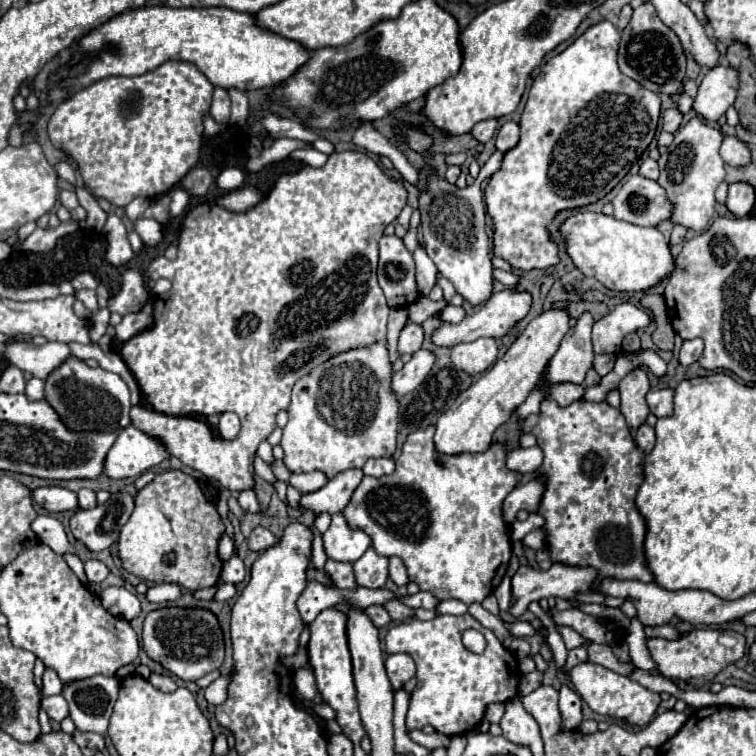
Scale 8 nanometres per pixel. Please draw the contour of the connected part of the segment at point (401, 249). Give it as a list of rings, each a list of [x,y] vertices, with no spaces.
[[[383,236],[379,240],[377,280],[381,290],[385,292],[389,308],[393,298],[403,300],[403,304],[411,304],[419,298],[415,284],[415,262],[411,252],[403,246],[401,238]]]

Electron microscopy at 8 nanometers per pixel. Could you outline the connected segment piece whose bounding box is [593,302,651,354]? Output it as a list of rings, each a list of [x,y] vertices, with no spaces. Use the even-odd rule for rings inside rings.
[[[629,302],[619,304],[599,322],[593,324],[593,348],[595,354],[615,354],[621,350],[621,342],[629,332],[639,328],[639,322],[647,326],[649,314]]]

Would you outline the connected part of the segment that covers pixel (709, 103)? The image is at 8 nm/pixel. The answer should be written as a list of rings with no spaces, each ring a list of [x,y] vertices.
[[[715,66],[699,84],[693,110],[705,122],[717,122],[737,96],[737,70],[731,66]]]

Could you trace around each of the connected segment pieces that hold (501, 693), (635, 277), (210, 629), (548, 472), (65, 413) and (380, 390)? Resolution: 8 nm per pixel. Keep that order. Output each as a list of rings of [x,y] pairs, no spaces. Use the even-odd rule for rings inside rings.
[[[469,612],[461,616],[437,616],[429,622],[417,618],[401,622],[387,632],[385,650],[405,652],[415,660],[417,666],[417,688],[413,690],[409,702],[407,730],[421,730],[423,726],[431,724],[445,736],[465,734],[477,728],[487,704],[507,702],[519,694],[517,686],[521,672],[515,656]],[[469,628],[477,628],[485,636],[487,648],[483,654],[473,654],[461,644],[461,634]]]
[[[577,212],[559,226],[559,234],[563,236],[565,250],[575,268],[585,276],[597,278],[609,290],[641,292],[675,270],[669,242],[657,228],[635,226],[605,214]]]
[[[163,608],[149,612],[143,624],[143,648],[149,658],[159,662],[165,670],[173,672],[181,680],[199,680],[211,670],[219,668],[225,658],[223,632],[219,622],[209,610],[201,608]]]
[[[547,398],[541,402],[539,414],[527,416],[521,424],[521,432],[533,434],[545,458],[535,470],[535,478],[545,480],[545,492],[537,514],[545,518],[543,532],[551,562],[567,566],[591,566],[597,570],[597,582],[603,578],[615,580],[639,580],[653,582],[643,554],[645,520],[635,506],[635,494],[643,482],[641,460],[643,452],[635,446],[623,414],[607,402],[575,400],[569,406],[559,406]]]
[[[67,358],[45,380],[45,400],[59,414],[61,422],[75,432],[113,432],[131,424],[129,420],[129,388],[113,372],[89,368],[79,358]]]
[[[375,342],[365,348],[347,350],[343,354],[331,356],[327,362],[315,366],[309,374],[299,378],[293,386],[293,396],[289,404],[289,422],[283,430],[281,446],[285,450],[285,466],[291,472],[313,472],[321,470],[327,478],[335,478],[339,472],[349,468],[363,468],[369,458],[393,456],[397,438],[397,418],[399,402],[391,390],[391,362],[387,346]]]

